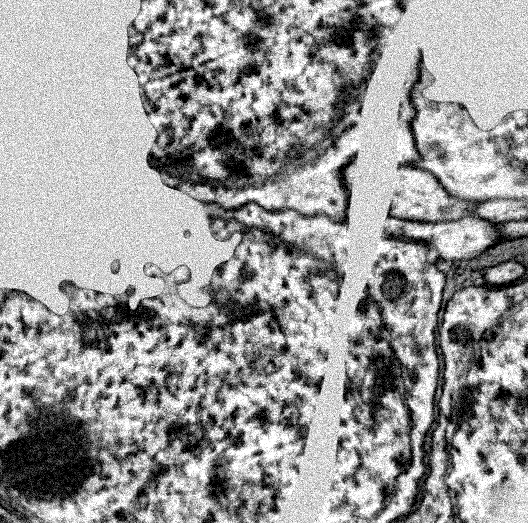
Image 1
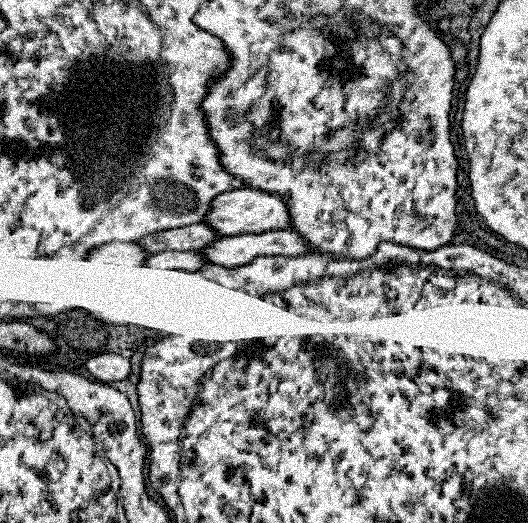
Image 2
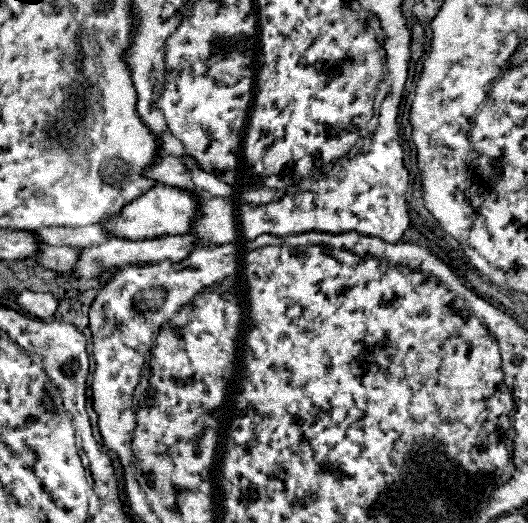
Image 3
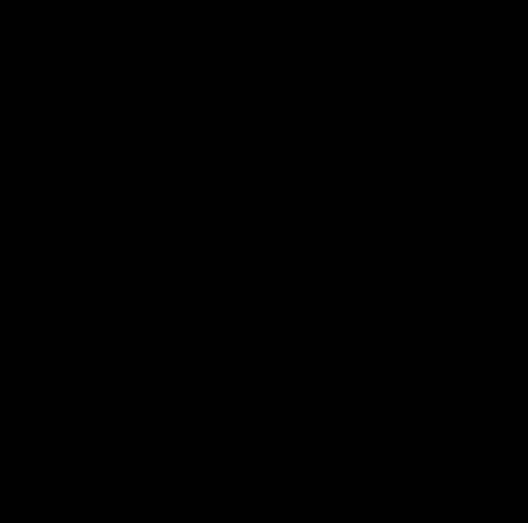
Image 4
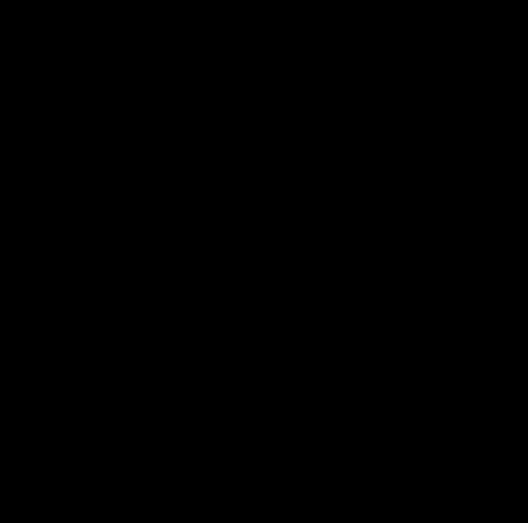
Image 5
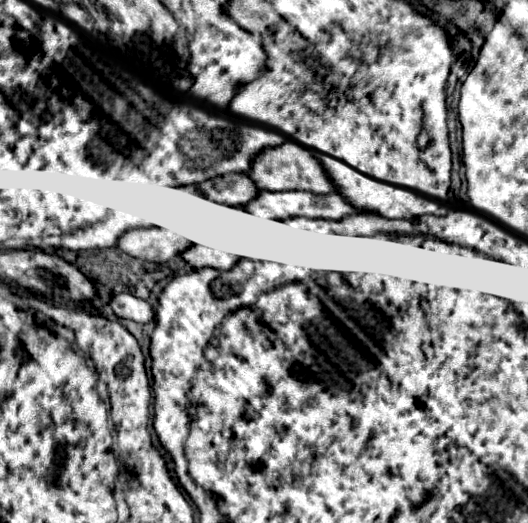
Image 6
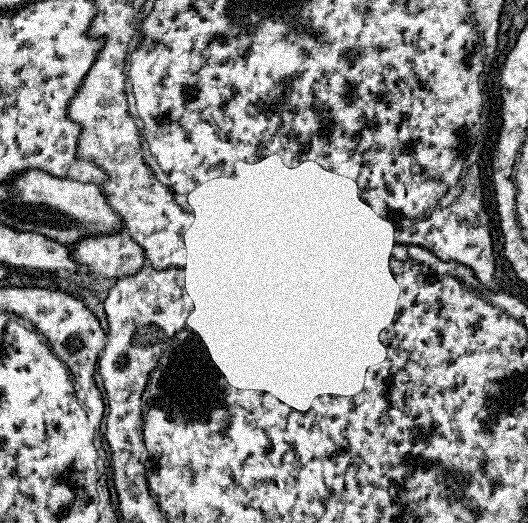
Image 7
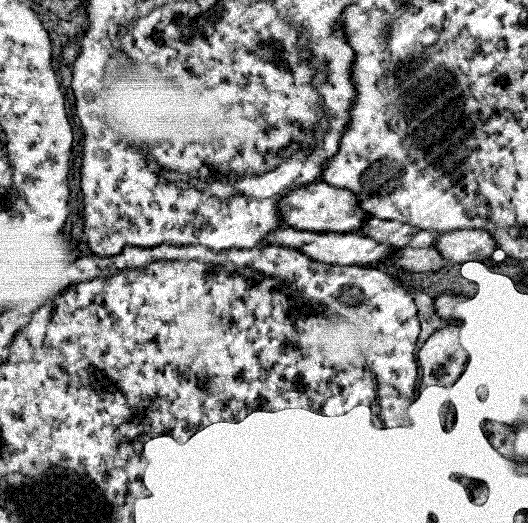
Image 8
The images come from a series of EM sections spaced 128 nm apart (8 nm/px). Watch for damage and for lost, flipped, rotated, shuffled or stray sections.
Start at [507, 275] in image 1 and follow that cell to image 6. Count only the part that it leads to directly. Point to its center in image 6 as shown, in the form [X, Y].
[125, 305]

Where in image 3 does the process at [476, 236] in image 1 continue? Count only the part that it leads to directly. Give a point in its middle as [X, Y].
[118, 253]

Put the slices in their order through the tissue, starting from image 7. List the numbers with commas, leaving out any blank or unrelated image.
7, 1, 3, 8, 2, 6

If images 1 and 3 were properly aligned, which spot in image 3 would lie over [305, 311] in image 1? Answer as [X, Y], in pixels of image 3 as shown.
[222, 342]

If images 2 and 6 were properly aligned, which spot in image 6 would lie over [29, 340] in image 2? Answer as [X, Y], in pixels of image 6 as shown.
[42, 266]

